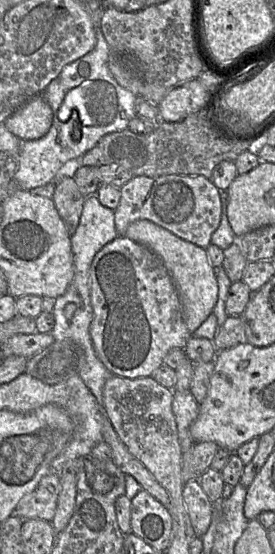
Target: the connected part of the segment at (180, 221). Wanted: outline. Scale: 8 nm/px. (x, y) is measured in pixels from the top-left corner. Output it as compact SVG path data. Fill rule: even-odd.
M134 176L120 188L120 192L120 202L114 210L118 236L124 236L131 223L146 219L206 249L211 244L212 234L220 225L222 204L219 189L204 176Z

